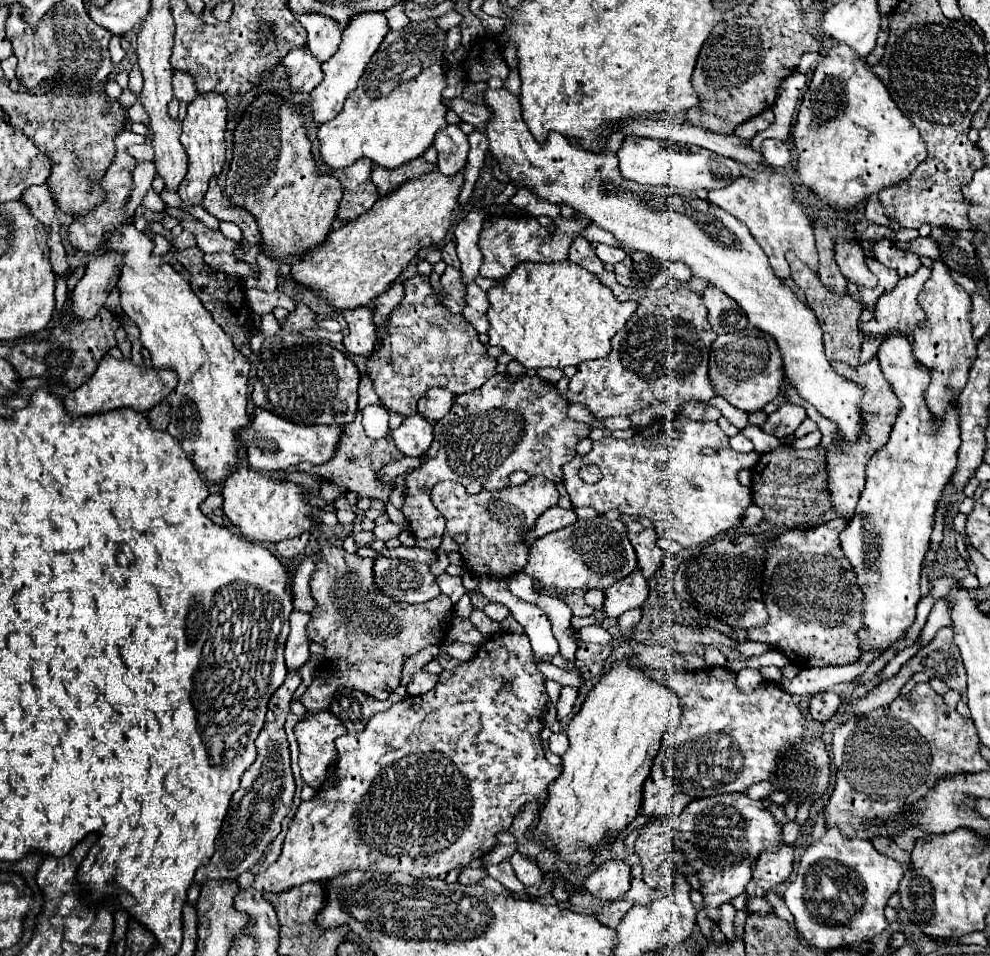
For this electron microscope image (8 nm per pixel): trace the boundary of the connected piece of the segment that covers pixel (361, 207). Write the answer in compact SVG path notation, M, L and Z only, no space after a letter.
M357 159L357 163L335 171L335 177L339 177L343 185L343 199L337 211L341 221L347 223L357 219L379 199L379 191L371 181L371 169L373 163L369 163L369 159Z

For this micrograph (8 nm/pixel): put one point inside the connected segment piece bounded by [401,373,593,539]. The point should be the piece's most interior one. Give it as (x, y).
(509, 423)

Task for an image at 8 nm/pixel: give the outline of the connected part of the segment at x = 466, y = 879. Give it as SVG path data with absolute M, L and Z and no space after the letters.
M481 867L481 869L465 869L461 875L459 875L459 881L463 885L471 885L471 883L479 883L481 879L487 877L487 871Z

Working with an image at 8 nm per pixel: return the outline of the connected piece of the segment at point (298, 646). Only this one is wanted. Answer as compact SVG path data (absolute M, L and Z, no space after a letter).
M293 611L291 621L291 633L287 637L285 645L285 663L289 671L297 671L305 665L305 661L311 657L309 653L309 637L307 637L307 623L311 619L311 613L307 611Z

